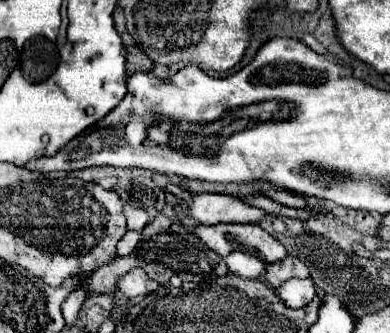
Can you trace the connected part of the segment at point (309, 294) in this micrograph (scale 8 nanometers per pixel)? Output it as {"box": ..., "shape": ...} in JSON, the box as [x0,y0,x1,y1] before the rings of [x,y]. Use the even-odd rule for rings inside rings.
{"box":[276,277,316,309],"shape":[[[306,277],[306,279],[290,279],[282,287],[278,287],[276,293],[284,301],[286,307],[300,309],[300,307],[308,305],[316,297],[316,287],[314,287],[314,281],[310,277]]]}

